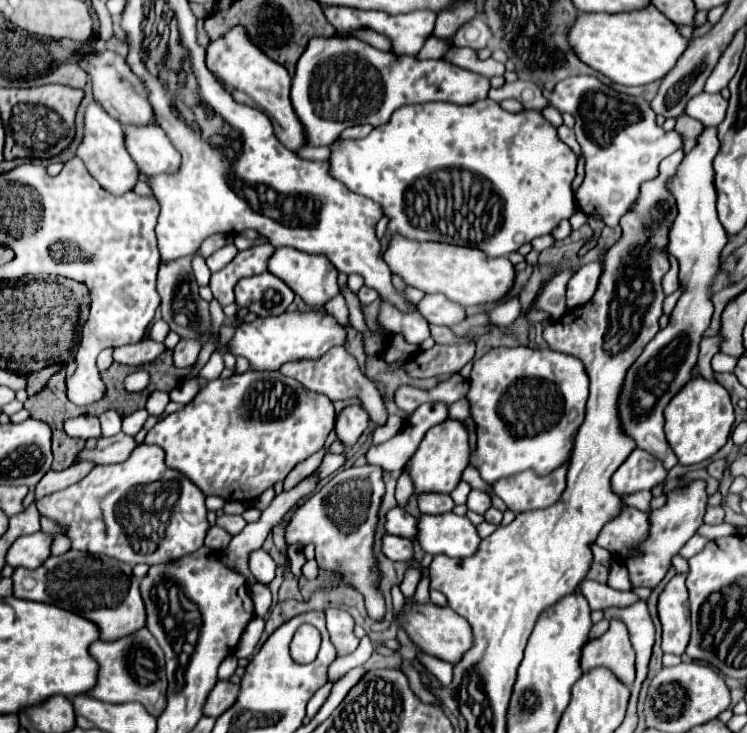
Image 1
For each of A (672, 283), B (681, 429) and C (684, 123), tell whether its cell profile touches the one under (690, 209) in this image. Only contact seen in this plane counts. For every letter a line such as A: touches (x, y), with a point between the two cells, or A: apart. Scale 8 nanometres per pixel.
A: touches (676, 262)
B: touches (664, 422)
C: touches (697, 141)

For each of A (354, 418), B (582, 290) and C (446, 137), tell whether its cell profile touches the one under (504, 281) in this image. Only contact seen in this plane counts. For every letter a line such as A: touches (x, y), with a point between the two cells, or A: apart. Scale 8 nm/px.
A: apart
B: apart
C: touches (441, 242)

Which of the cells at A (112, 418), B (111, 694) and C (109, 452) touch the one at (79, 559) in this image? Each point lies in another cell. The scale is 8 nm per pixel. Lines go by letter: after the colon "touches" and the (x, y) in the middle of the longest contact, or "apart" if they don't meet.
A: apart
B: touches (123, 636)
C: apart

